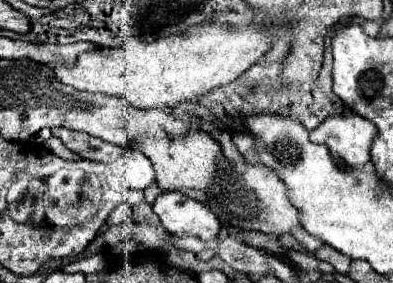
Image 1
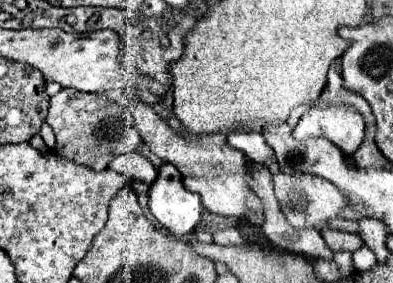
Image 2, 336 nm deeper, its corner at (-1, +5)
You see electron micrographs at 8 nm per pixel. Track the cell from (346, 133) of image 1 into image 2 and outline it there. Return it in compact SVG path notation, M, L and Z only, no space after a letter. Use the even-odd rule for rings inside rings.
M315 106L307 110L297 122L293 136L297 140L309 136L323 136L331 140L345 154L353 154L363 142L363 116L353 106Z

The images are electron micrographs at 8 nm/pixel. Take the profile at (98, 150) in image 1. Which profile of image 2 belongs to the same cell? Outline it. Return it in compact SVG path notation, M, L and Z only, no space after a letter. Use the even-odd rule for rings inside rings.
M63 88L59 94L51 96L45 122L57 136L57 144L53 148L55 152L95 170L107 168L115 156L133 152L141 144L125 108L103 98L101 94L83 94L75 88Z

